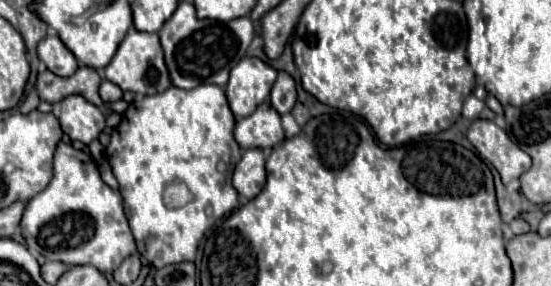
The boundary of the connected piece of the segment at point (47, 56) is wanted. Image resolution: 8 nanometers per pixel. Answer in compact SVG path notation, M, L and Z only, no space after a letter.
M46 37L38 45L38 57L46 63L46 67L60 75L68 77L78 69L78 59L74 53L60 41L60 37Z

